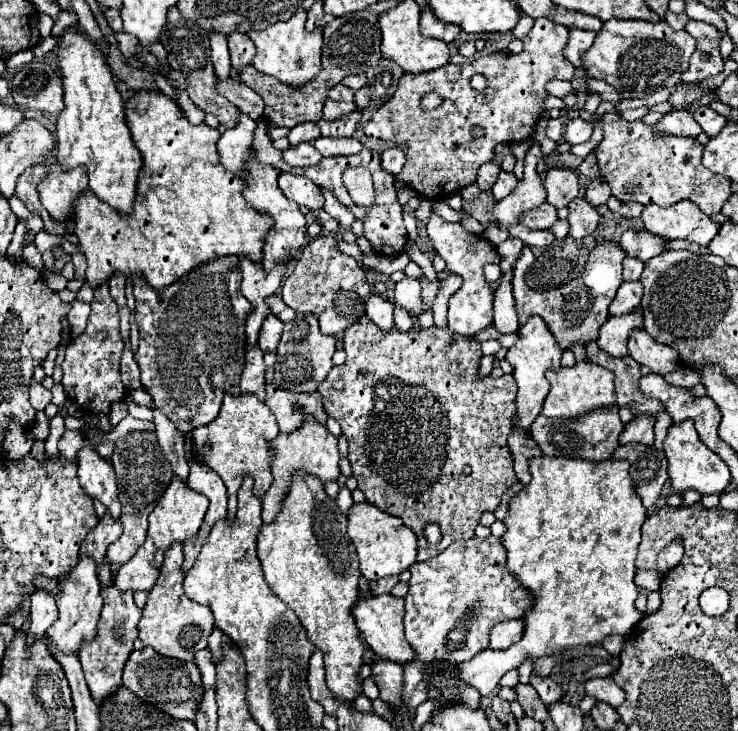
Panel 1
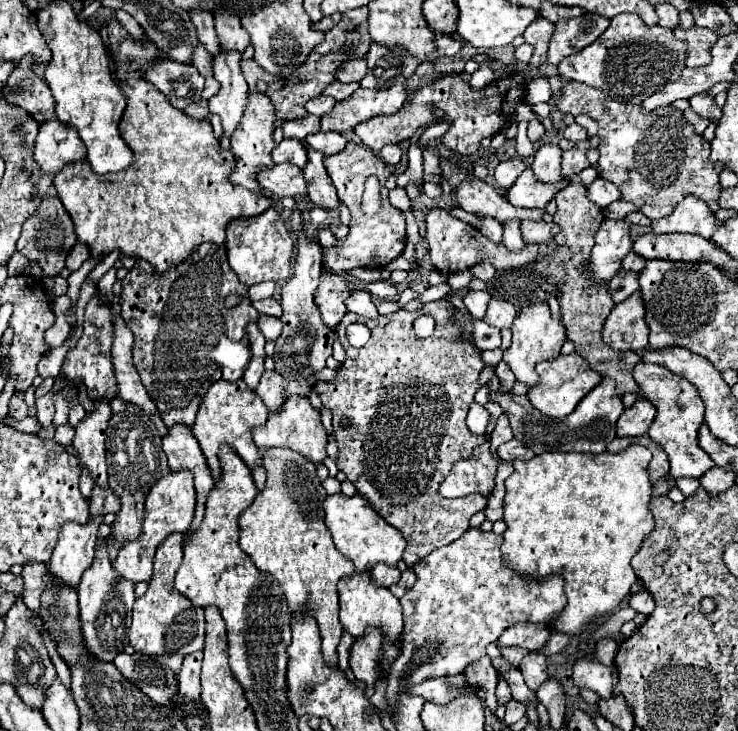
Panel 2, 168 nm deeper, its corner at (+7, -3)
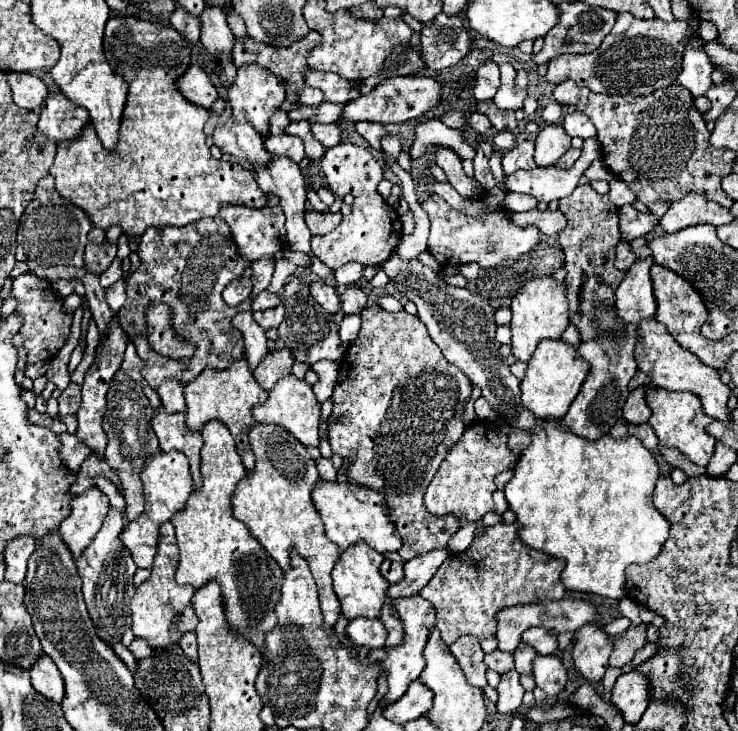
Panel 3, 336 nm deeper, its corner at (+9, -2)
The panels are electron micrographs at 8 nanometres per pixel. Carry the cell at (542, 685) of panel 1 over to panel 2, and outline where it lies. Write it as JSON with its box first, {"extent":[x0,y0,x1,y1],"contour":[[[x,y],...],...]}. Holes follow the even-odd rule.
{"extent":[520,652,548,690],"contour":[[[528,652],[520,662],[520,672],[526,680],[526,686],[530,690],[538,690],[548,680],[546,656],[540,652]]]}

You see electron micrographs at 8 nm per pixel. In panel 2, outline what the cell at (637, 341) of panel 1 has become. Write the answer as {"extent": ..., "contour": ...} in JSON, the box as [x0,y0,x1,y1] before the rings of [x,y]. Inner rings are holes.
{"extent":[634,362,714,478],"contour":[[[646,362],[636,364],[634,380],[640,386],[640,396],[648,398],[658,410],[652,426],[648,428],[648,434],[656,444],[666,450],[670,462],[670,476],[700,478],[704,472],[714,468],[714,460],[710,460],[710,454],[698,446],[698,430],[704,424],[704,406],[696,388],[688,380],[668,372],[666,368]]]}

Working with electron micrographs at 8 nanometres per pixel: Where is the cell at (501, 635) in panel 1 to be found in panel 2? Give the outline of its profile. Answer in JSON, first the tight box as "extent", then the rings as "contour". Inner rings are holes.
{"extent":[498,622,550,652],"contour":[[[526,622],[526,624],[514,624],[512,628],[508,628],[500,640],[498,646],[520,646],[526,648],[530,652],[538,652],[546,646],[550,638],[550,628],[546,624],[534,624],[534,622]]]}

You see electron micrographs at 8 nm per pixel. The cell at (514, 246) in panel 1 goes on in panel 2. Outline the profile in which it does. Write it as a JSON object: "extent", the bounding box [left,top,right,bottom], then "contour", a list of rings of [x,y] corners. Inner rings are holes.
{"extent":[478,216,502,242],"contour":[[[478,216],[480,226],[478,230],[488,236],[494,242],[502,242],[502,224],[498,224],[498,220],[490,220],[490,216]]]}

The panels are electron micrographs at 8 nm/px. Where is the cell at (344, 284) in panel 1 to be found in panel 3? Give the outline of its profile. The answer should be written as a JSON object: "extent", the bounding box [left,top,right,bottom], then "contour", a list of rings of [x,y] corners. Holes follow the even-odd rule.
{"extent":[310,281,340,313],"contour":[[[314,281],[310,283],[310,295],[324,307],[328,313],[336,313],[340,309],[340,295],[334,285],[324,283],[324,281]]]}

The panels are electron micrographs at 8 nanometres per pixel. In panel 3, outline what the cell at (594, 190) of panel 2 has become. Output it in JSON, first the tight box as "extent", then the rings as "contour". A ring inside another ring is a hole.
{"extent":[608,179,634,207],"contour":[[[612,179],[610,183],[608,183],[608,187],[610,187],[610,191],[608,191],[608,197],[610,197],[610,201],[616,205],[616,207],[622,207],[622,205],[626,205],[626,203],[634,203],[634,195],[632,195],[632,191],[628,189],[628,185],[624,185],[620,179]]]}

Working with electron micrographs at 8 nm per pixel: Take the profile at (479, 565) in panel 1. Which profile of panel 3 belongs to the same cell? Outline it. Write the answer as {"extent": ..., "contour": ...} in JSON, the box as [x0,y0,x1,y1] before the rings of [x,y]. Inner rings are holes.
{"extent":[418,523,566,647],"contour":[[[498,523],[488,527],[482,535],[474,535],[466,551],[450,553],[418,595],[432,603],[440,639],[450,647],[464,635],[472,635],[478,641],[494,637],[496,615],[506,607],[564,599],[566,591],[560,583],[562,569],[564,563],[560,563],[560,559],[524,547],[516,539],[516,523]]]}

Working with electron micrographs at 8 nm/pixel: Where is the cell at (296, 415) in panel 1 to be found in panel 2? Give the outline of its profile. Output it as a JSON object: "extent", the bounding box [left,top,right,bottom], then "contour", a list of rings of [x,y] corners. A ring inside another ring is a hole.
{"extent":[256,372,310,412],"contour":[[[264,372],[260,378],[260,384],[256,388],[256,394],[264,400],[270,412],[278,410],[284,400],[292,394],[302,394],[308,396],[310,384],[306,380],[286,380],[278,372]]]}

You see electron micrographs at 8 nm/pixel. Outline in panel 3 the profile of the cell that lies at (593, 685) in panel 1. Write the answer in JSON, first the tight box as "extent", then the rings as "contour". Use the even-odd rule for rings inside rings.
{"extent":[572,623,614,683],"contour":[[[588,623],[576,631],[576,643],[572,651],[574,667],[586,681],[598,683],[608,669],[608,657],[612,649],[614,641],[600,627]]]}

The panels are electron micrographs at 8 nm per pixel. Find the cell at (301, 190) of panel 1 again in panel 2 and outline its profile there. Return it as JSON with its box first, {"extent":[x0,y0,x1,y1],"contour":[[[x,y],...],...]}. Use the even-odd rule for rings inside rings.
{"extent":[258,164,306,198],"contour":[[[274,164],[274,168],[262,168],[262,172],[258,172],[258,182],[264,190],[278,198],[302,198],[306,194],[302,170],[294,164]]]}

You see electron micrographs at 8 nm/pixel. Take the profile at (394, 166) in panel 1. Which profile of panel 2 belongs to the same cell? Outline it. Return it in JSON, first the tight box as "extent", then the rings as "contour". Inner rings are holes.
{"extent":[380,144,402,166],"contour":[[[388,144],[380,150],[380,157],[386,164],[396,166],[402,158],[402,148],[398,144]]]}

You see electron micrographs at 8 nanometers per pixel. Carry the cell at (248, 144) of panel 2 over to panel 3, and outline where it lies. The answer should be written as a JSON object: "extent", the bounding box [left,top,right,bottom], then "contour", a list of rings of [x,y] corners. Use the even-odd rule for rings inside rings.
{"extent":[228,67,284,137],"contour":[[[242,67],[236,73],[234,83],[228,87],[228,105],[234,111],[236,121],[248,121],[262,137],[270,135],[270,117],[284,101],[284,85],[276,75],[262,67]]]}

